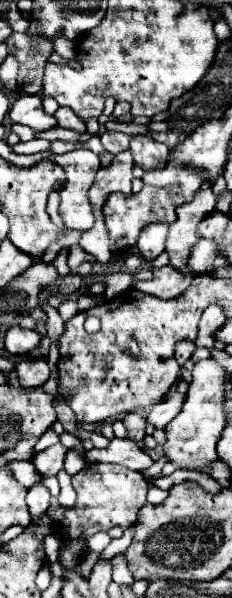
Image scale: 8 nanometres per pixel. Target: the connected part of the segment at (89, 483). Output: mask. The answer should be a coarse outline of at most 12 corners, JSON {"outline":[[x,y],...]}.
{"outline":[[87,464],[75,508],[51,506],[61,564],[77,570],[87,538],[129,528],[147,504],[143,472]]}

